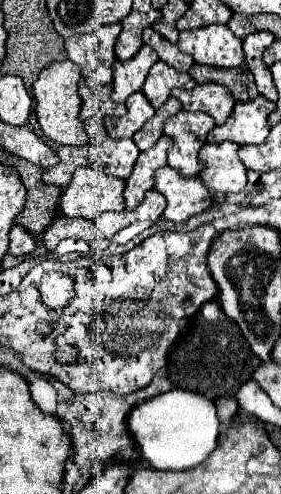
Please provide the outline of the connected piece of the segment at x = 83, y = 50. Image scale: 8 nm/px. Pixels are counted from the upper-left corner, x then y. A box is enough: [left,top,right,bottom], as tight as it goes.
[66,23,122,89]

